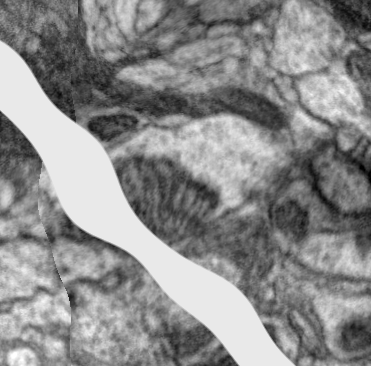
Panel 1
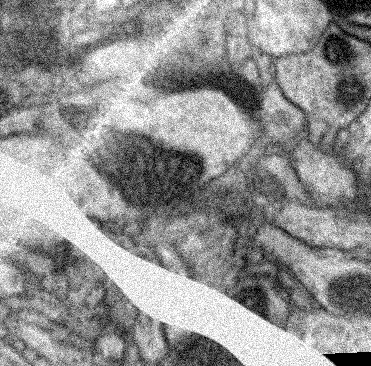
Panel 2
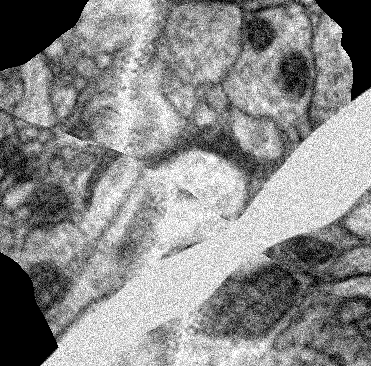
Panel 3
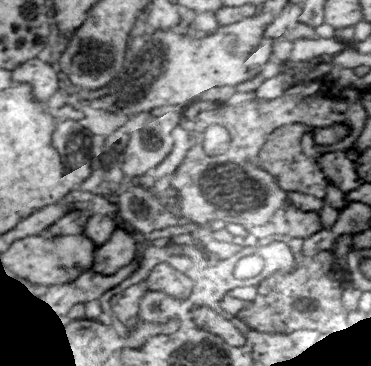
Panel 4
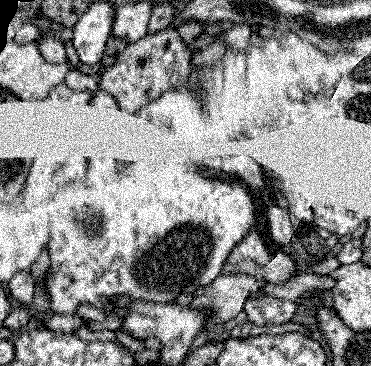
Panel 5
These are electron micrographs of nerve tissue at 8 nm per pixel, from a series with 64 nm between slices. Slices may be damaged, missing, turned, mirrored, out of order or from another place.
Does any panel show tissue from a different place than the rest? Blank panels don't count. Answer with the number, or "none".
4

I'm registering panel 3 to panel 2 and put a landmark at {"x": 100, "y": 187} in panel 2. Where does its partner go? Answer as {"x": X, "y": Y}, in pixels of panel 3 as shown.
{"x": 223, "y": 345}

